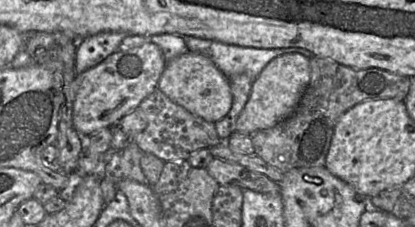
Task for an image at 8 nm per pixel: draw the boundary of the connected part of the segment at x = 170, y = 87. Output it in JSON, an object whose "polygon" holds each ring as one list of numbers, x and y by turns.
{"polygon":[[187,51,166,63,158,88,175,104,202,119,216,123,232,106,228,77,205,55]]}

